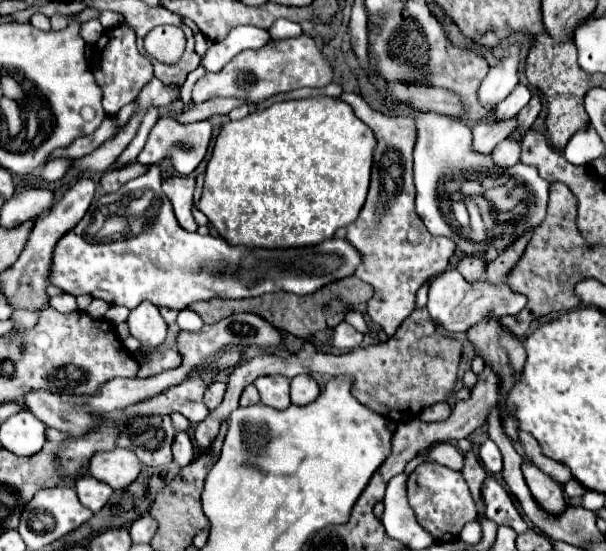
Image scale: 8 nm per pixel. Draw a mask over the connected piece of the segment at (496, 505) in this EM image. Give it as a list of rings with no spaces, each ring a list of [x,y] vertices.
[[[488,474],[488,478],[482,484],[482,496],[484,496],[484,502],[486,502],[484,516],[488,516],[490,520],[494,520],[496,524],[512,526],[518,534],[524,534],[528,530],[528,524],[518,514],[512,498],[510,498],[510,494],[490,474]]]

